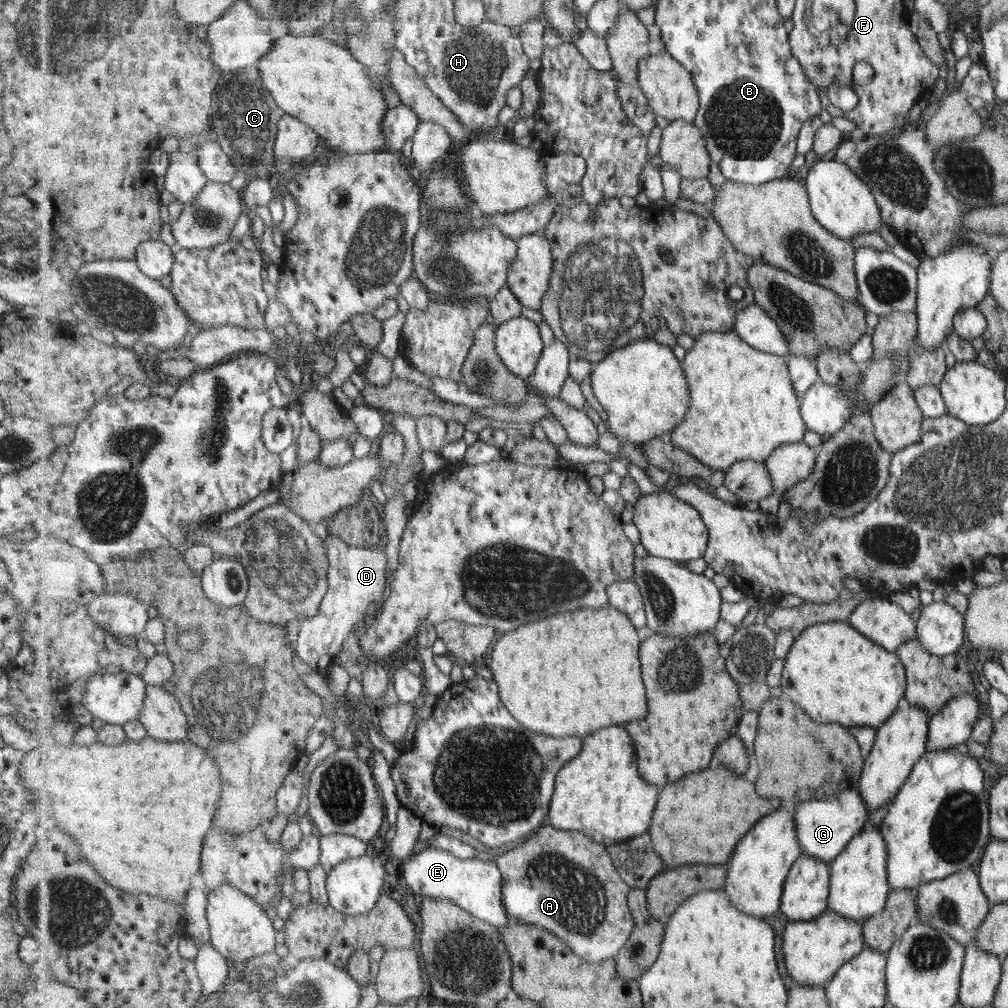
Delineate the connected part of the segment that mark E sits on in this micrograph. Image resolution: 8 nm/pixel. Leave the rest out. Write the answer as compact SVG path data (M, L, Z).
M428 845L426 848L419 848L417 853L403 861L399 868L403 876L402 883L405 883L411 892L415 892L415 897L448 899L468 910L476 918L489 922L499 929L515 923L508 916L503 904L504 879L501 869L494 861L485 859L483 855L463 860L447 850Z

